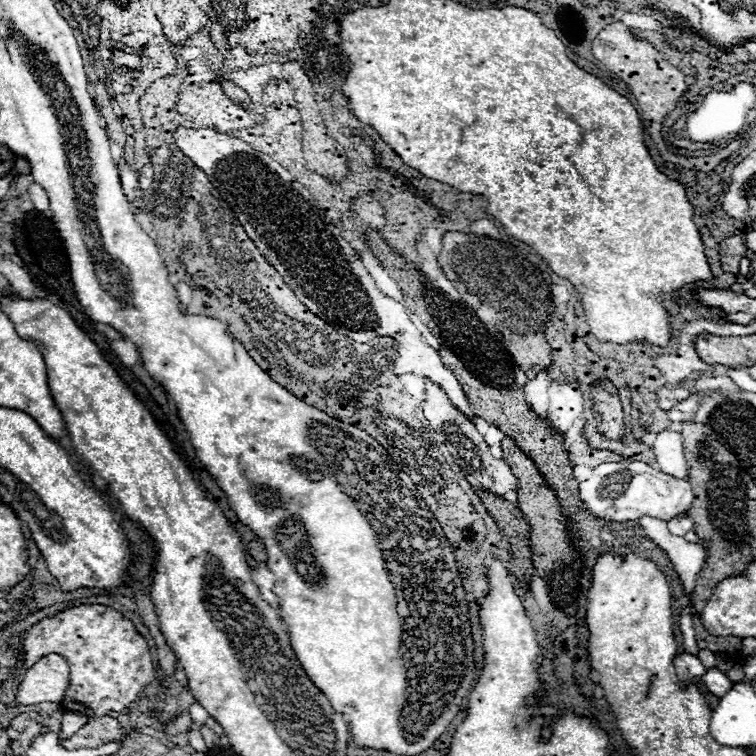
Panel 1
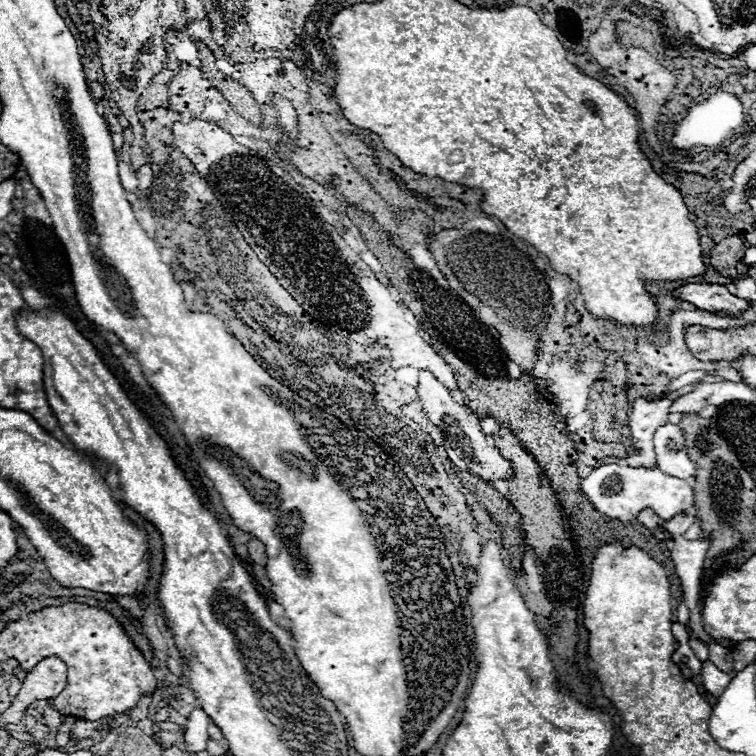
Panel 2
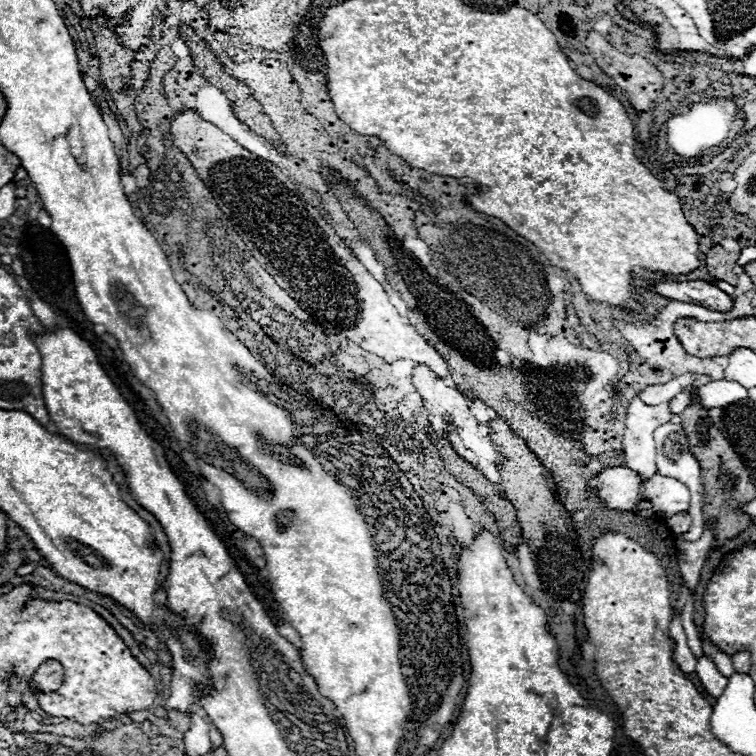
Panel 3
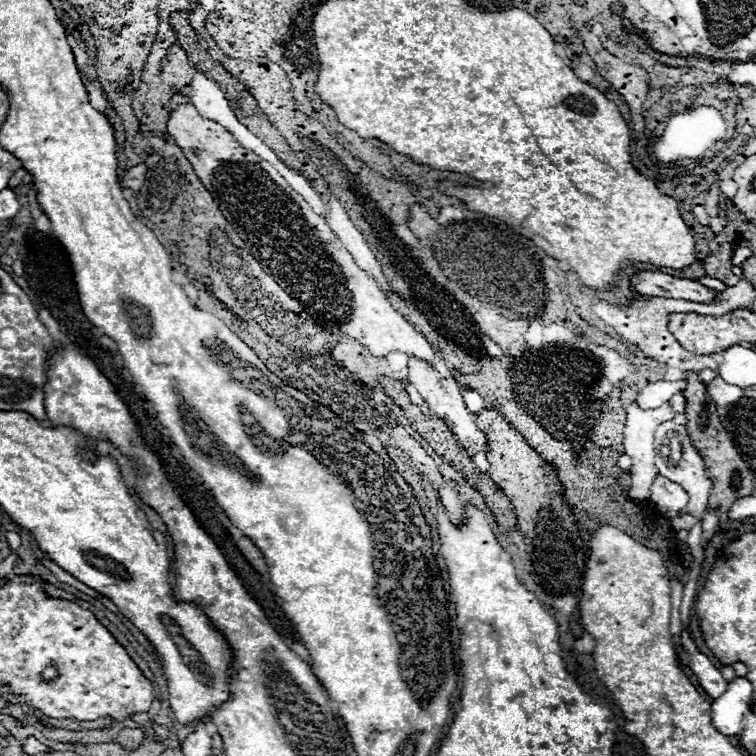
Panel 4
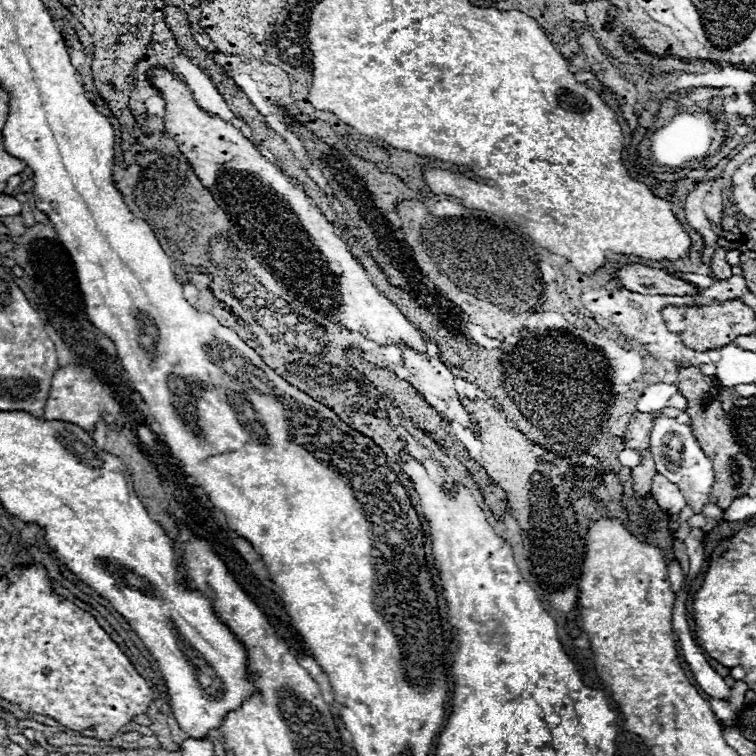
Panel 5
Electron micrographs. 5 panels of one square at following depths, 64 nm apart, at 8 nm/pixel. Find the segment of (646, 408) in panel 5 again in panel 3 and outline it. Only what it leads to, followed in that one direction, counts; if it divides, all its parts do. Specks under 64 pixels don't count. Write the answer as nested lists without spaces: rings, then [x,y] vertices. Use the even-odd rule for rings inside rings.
[[[682,374],[666,384],[658,384],[658,386],[648,386],[646,390],[640,392],[640,400],[644,400],[646,404],[660,404],[660,402],[668,402],[672,400],[676,394],[680,394],[682,390],[686,390],[694,380],[694,374]]]

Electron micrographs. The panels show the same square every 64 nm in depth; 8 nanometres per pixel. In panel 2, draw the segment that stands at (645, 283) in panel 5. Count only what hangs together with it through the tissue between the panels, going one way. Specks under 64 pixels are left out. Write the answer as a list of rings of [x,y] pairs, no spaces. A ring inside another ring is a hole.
[[[686,284],[674,290],[674,296],[684,298],[698,308],[706,308],[708,312],[718,312],[720,316],[740,316],[752,306],[748,300],[730,294],[720,284]]]

